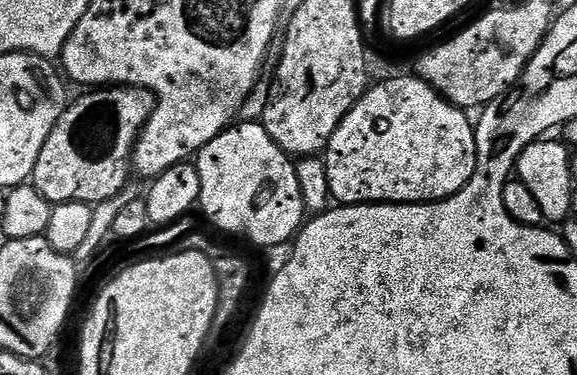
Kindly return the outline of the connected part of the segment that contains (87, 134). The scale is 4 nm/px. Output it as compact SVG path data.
M99 86L81 94L79 100L67 103L34 167L34 188L52 205L80 202L95 206L120 194L131 179L134 146L156 103L147 88Z

